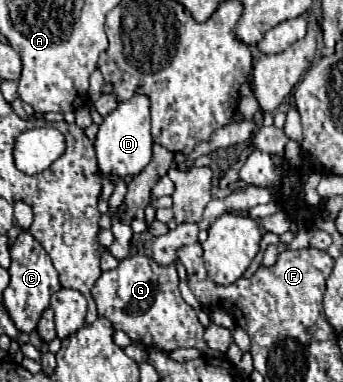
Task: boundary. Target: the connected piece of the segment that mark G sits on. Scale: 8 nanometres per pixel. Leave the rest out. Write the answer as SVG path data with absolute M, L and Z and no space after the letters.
M133 253L123 259L113 271L105 271L91 293L99 315L107 317L115 329L125 331L133 343L147 349L173 351L179 347L195 347L207 353L203 327L193 307L189 307L179 293L179 277L175 267L161 267L143 253Z

